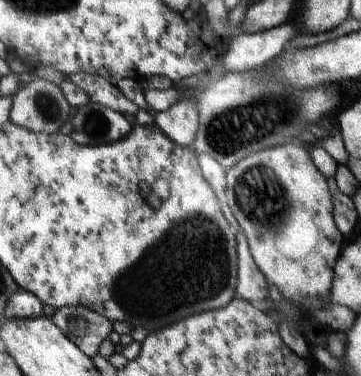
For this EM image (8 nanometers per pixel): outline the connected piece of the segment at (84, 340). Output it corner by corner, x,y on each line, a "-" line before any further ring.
81,306
58,308
51,321
66,339
90,358
98,353
100,343
113,332
112,322

